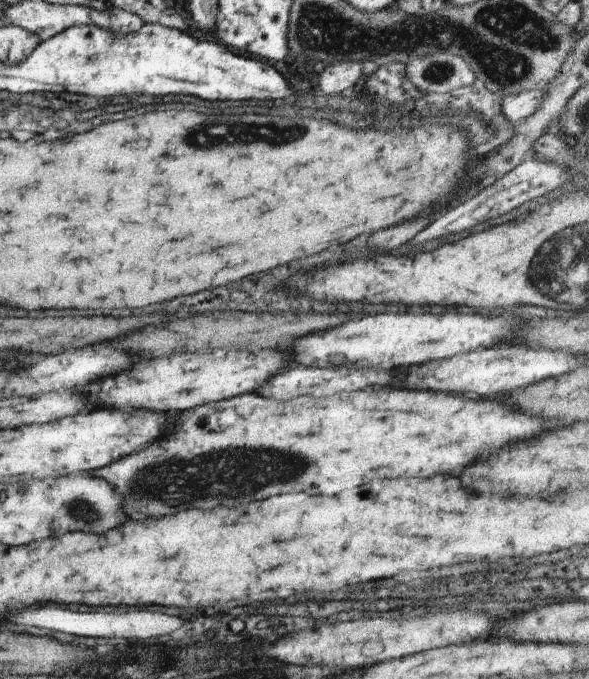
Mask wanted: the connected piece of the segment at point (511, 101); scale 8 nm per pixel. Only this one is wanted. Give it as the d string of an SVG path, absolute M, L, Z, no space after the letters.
M544 88L542 90L520 91L515 94L507 94L501 99L501 112L509 122L515 122L519 118L529 118L539 110L541 98L545 98Z

